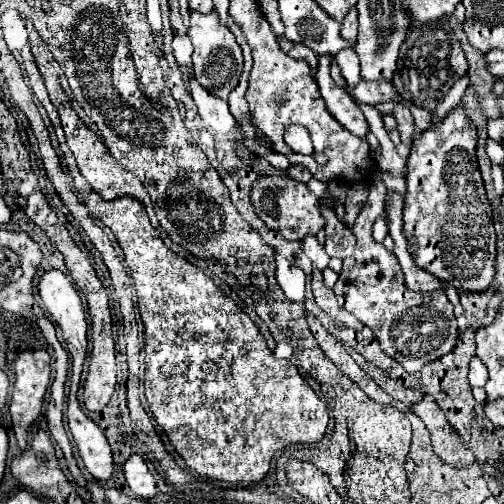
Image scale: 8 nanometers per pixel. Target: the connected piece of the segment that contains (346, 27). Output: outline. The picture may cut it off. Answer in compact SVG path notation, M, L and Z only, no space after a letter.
M352 9L352 11L346 15L346 19L344 19L342 27L340 27L340 35L342 35L342 39L348 39L348 41L352 41L352 45L356 45L356 35L358 35L356 9Z

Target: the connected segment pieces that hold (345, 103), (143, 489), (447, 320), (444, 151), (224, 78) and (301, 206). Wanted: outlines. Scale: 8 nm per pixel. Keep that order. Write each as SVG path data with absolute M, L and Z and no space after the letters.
M320 55L320 67L318 67L318 87L320 93L326 101L328 111L332 113L332 117L344 125L344 129L348 129L350 133L356 133L356 137L366 139L370 127L364 119L364 113L360 111L360 107L354 103L354 99L346 93L346 89L338 87L332 77L330 77L330 55Z
M132 455L124 463L124 475L126 475L126 483L134 495L138 495L142 499L152 499L156 495L156 481L150 475L150 471L140 455Z
M376 169L372 175L370 197L354 223L356 249L352 257L344 259L340 279L334 287L338 303L356 315L366 327L370 327L382 345L382 351L402 363L406 371L420 371L422 365L440 359L450 353L458 341L458 325L454 307L444 293L412 293L404 287L404 273L398 259L386 253L384 245L372 239L372 221L384 213L384 193L386 185L382 181L382 171Z
M410 105L410 111L412 111L412 117L416 121L416 135L422 135L418 139L412 141L412 149L410 149L410 157L408 157L408 163L406 163L406 195L404 195L404 237L406 237L406 243L408 243L408 253L412 255L414 263L432 273L434 277L438 279L444 279L448 281L452 287L464 291L464 293L484 293L490 289L492 285L492 279L494 279L494 259L496 259L496 233L494 233L494 225L492 225L492 207L488 203L488 197L486 197L486 191L484 191L484 181L482 181L482 175L480 175L480 169L478 169L478 161L476 161L476 129L472 125L472 121L466 117L466 113L456 107L452 109L446 119L442 121L442 125L432 125L432 113L420 109L420 107L414 107Z
M216 11L208 15L192 13L192 23L187 34L194 45L194 53L192 53L194 78L202 87L212 91L216 97L228 99L228 93L238 85L238 79L242 73L242 49L236 43L234 35L220 21Z
M260 177L252 187L252 205L256 207L258 217L288 241L302 241L308 235L316 235L324 227L318 197L310 193L304 183L290 177Z

